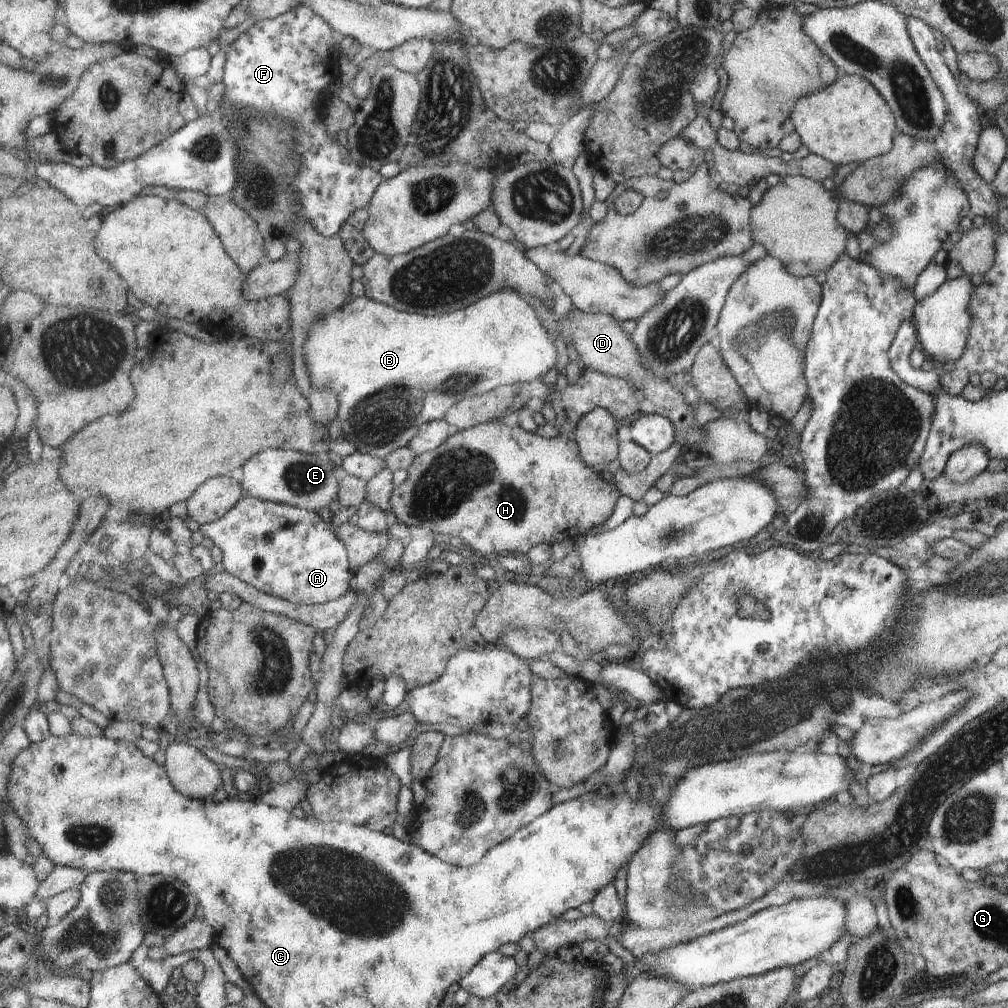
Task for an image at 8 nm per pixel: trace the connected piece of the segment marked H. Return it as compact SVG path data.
M489 421L488 423L481 423L474 427L469 427L468 429L464 429L463 431L459 430L458 433L455 433L454 435L451 435L447 442L444 442L439 448L436 448L435 450L432 450L431 452L426 452L425 454L416 456L414 460L414 464L407 470L407 478L403 483L401 483L399 486L395 487L395 490L393 491L393 494L391 496L391 512L395 514L395 517L397 520L401 521L402 523L405 523L406 525L412 526L414 529L418 530L419 532L429 532L429 533L436 533L436 534L449 534L449 536L459 536L461 537L465 543L469 544L475 553L478 553L479 555L482 555L484 558L488 557L495 557L497 552L499 554L503 555L503 552L505 554L512 554L516 552L517 554L527 554L533 546L537 546L537 544L550 544L554 545L555 543L560 543L565 540L571 540L575 541L577 538L580 538L581 536L587 535L593 527L599 524L605 524L611 516L613 516L613 512L615 512L615 506L617 506L617 500L621 498L621 491L617 488L617 485L612 482L605 481L600 474L599 469L594 469L592 466L589 466L589 464L585 464L585 460L583 460L583 456L581 456L581 449L580 444L577 444L577 441L573 439L573 437L565 436L565 435L558 435L556 437L550 438L544 438L543 436L539 436L539 434L536 434L534 432L527 432L523 430L523 428L517 426L507 426L505 424L504 426L501 424L495 424L495 421Z

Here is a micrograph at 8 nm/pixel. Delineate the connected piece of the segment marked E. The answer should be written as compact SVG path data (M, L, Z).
M267 449L256 454L242 469L240 483L247 496L313 512L338 506L339 478L343 472L340 463L331 461L328 453L308 455L294 450Z

